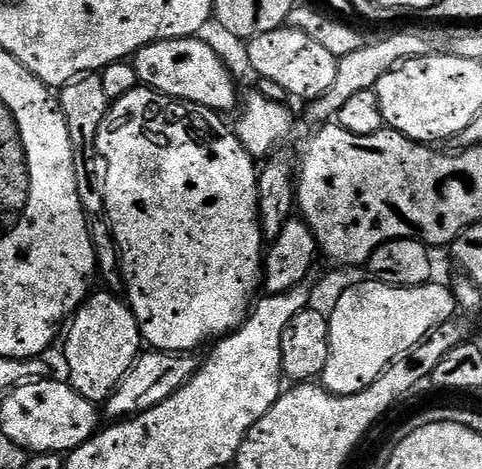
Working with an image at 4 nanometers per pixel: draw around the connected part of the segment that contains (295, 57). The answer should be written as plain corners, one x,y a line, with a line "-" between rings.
285,25
270,33
255,35
253,39
247,40
246,47
248,63
257,71
255,74
266,81
282,85
282,89
294,93
294,97
311,101
322,97
322,93
334,85
334,77
338,73
338,56
329,53
324,46
318,45
318,41
314,41
314,37
298,29

